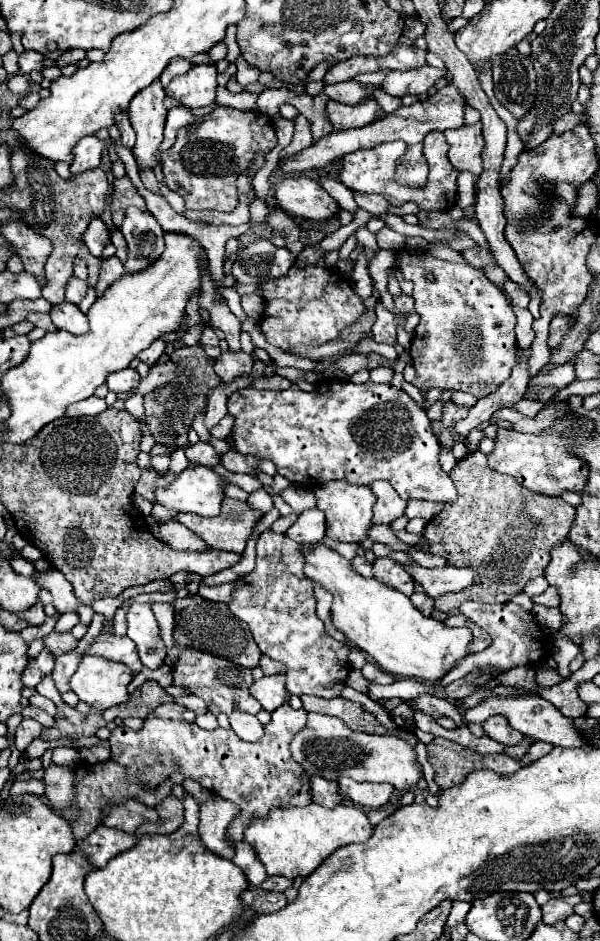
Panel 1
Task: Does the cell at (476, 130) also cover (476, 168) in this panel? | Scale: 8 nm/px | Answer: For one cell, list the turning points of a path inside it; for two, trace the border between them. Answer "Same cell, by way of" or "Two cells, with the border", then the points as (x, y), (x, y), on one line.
Same cell, by way of (470, 140), (473, 163)

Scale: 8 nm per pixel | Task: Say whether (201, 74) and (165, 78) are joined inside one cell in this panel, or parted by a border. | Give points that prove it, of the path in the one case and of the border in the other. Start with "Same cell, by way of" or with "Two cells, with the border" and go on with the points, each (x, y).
Two cells, with the border (164, 88), (168, 87), (168, 85), (176, 77), (179, 77), (180, 75), (185, 75), (193, 67), (193, 65)

